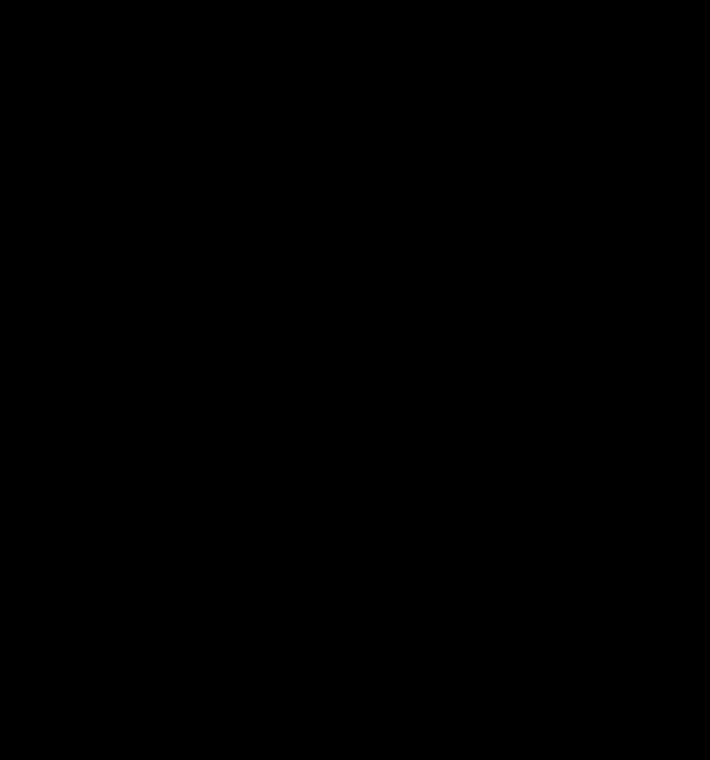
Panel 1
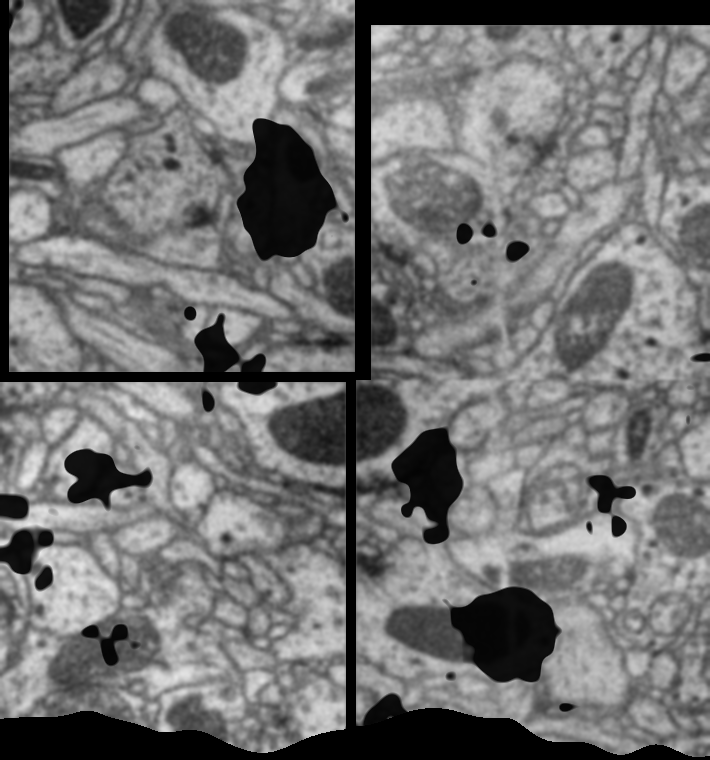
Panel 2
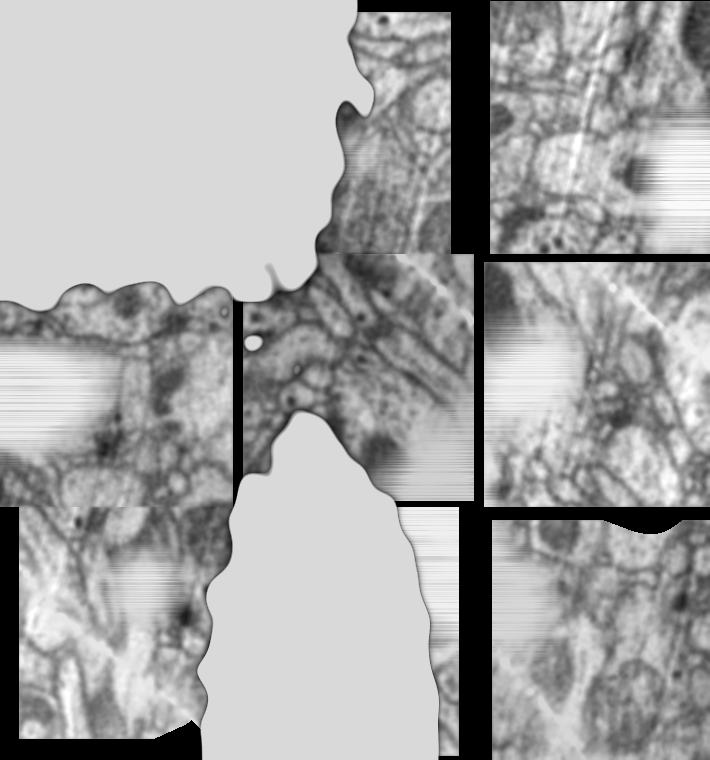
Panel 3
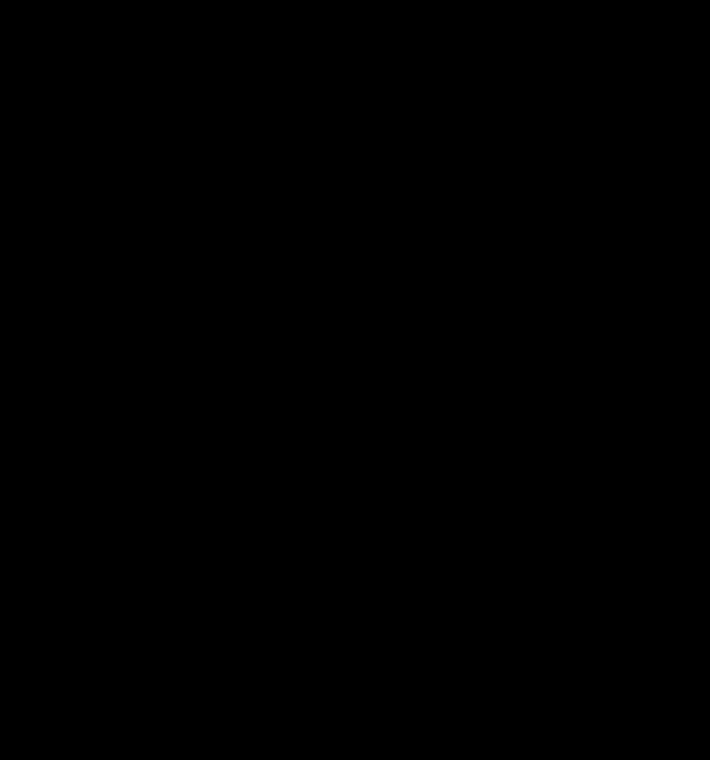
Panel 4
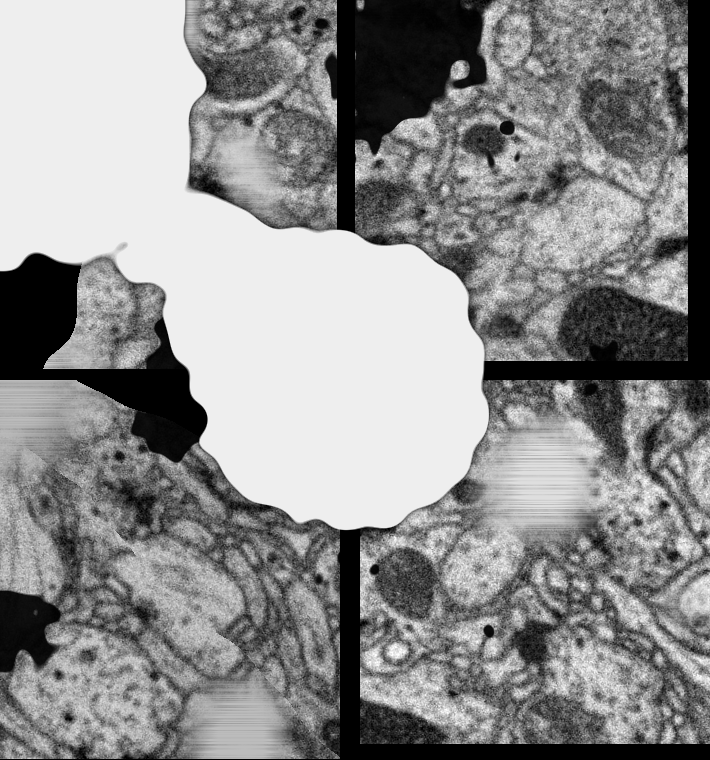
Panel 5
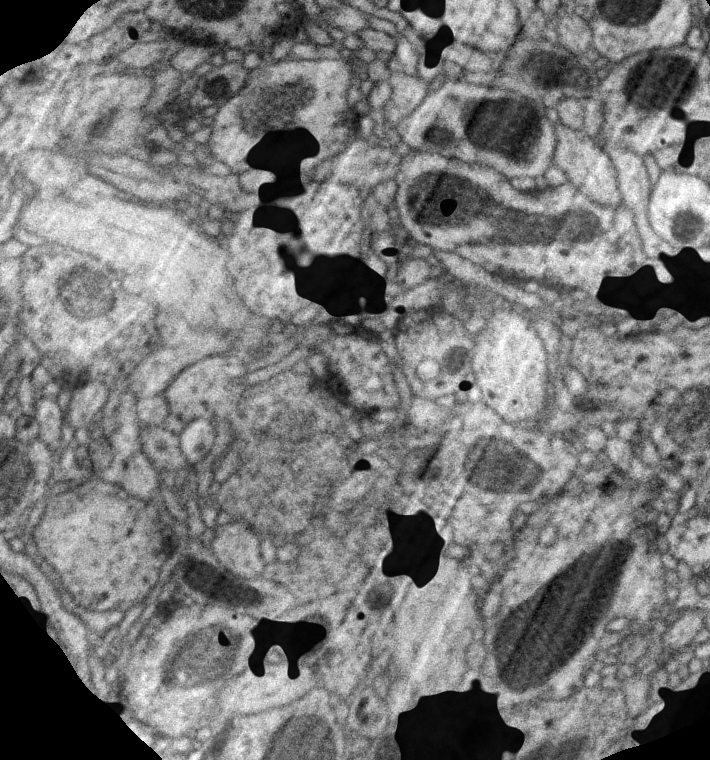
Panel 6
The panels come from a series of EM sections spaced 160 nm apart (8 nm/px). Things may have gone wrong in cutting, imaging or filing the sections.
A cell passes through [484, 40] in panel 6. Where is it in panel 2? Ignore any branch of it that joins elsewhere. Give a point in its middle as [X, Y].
[68, 592]

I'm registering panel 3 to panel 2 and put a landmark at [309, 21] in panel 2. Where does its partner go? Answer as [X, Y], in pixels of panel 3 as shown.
[664, 73]

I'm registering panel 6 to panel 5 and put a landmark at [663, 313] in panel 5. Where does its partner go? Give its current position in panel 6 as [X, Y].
[550, 586]

